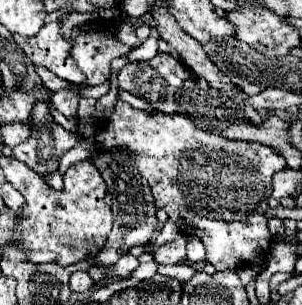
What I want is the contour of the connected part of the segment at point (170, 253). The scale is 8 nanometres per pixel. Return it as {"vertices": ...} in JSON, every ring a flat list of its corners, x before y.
{"vertices":[[180,234,174,242,168,242,162,246,152,246,150,254,154,256,154,260,158,264,178,264,178,262,186,260,186,242,188,242,188,236]]}

